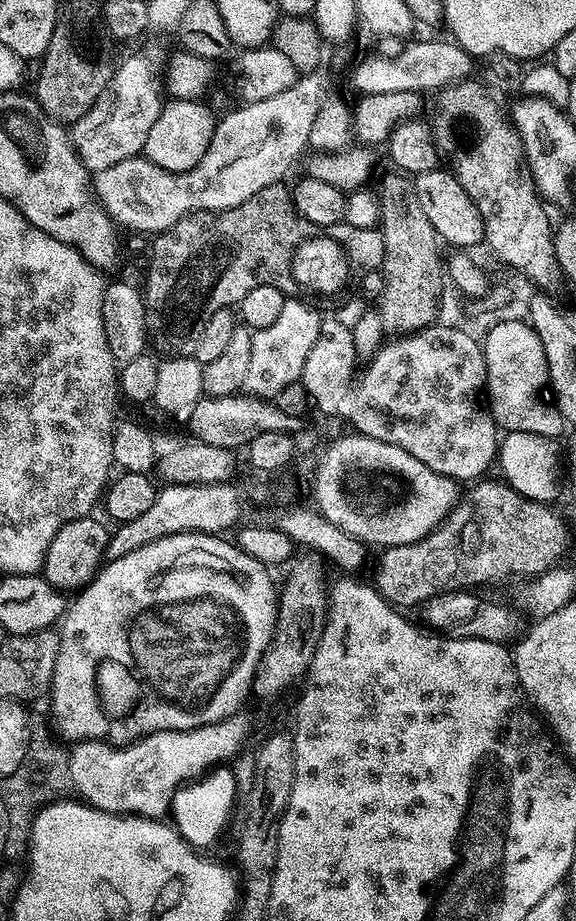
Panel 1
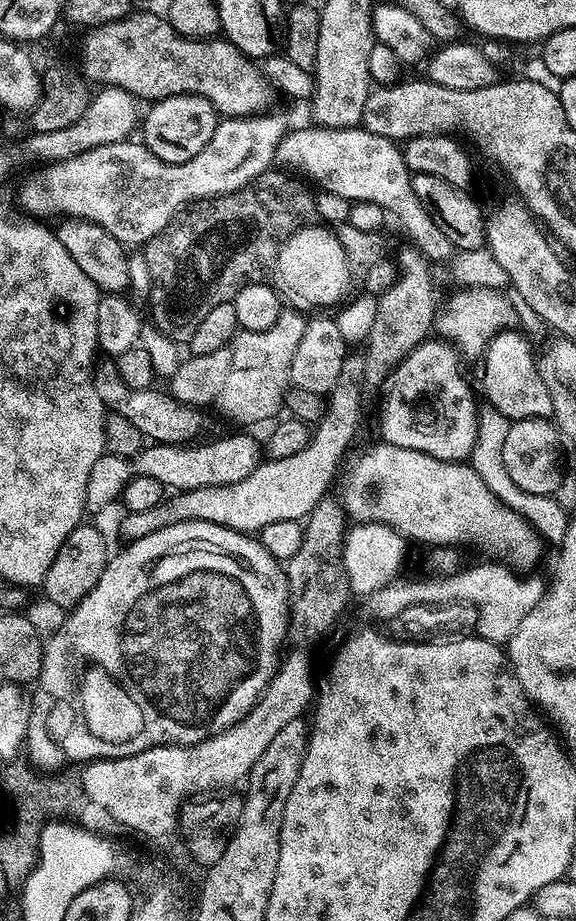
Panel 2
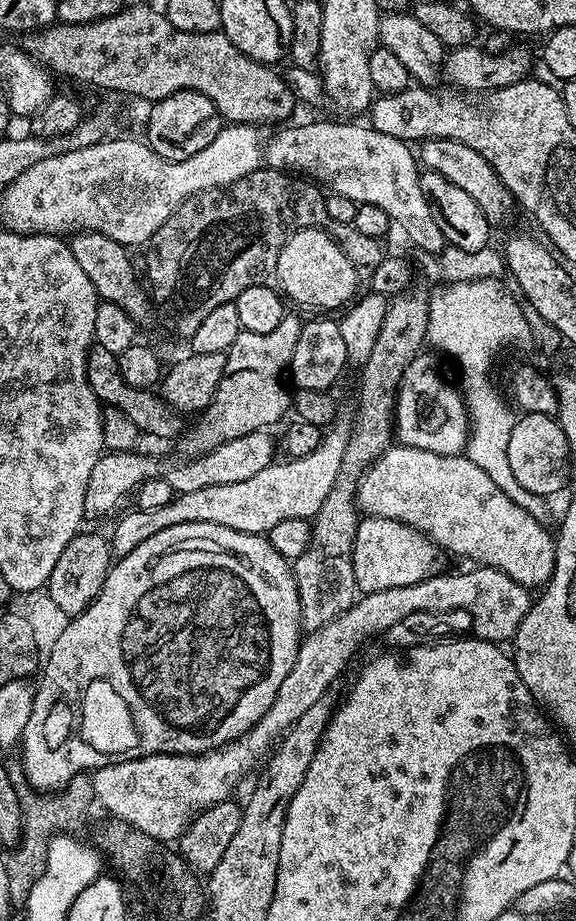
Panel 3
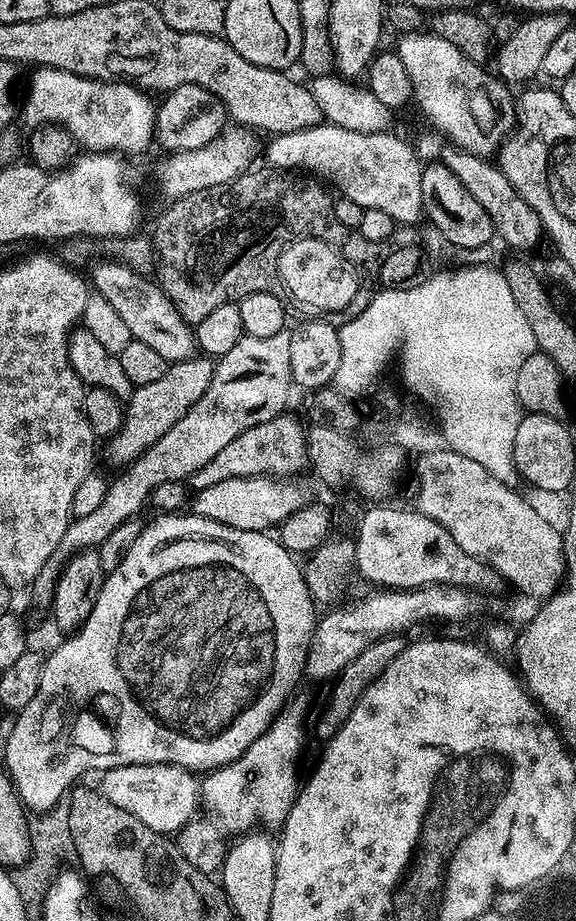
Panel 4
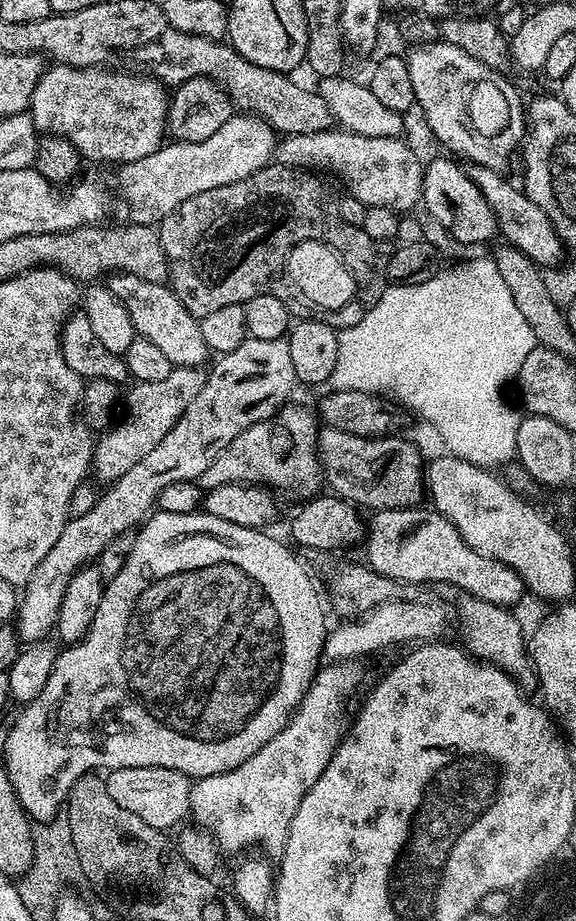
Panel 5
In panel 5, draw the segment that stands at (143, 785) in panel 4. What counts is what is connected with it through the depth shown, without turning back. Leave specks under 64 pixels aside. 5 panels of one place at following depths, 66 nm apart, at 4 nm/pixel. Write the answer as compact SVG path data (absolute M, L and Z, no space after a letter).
M158 766L114 768L107 773L106 781L110 798L114 798L114 802L118 802L122 810L138 814L138 818L142 818L146 826L172 830L183 816L189 815L193 781L178 770L166 770Z

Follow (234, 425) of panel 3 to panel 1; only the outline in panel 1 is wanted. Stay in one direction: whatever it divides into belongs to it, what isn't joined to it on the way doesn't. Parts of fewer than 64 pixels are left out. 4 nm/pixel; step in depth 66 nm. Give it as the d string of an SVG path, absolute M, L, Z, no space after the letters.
M285 299L278 318L265 328L252 332L250 342L250 367L246 369L243 391L259 398L275 398L289 384L299 381L304 374L306 354L318 340L321 313L307 308L300 300Z

